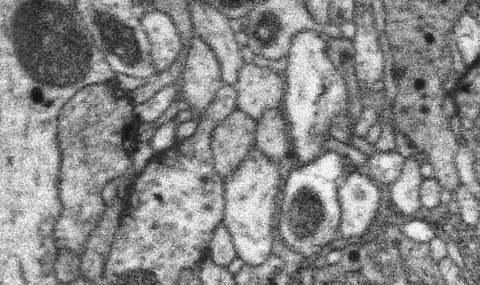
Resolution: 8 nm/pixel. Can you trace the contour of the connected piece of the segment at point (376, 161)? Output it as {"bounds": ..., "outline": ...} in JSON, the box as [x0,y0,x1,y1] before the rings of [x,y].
{"bounds":[366,150,404,186],"outline":[[[396,150],[388,152],[376,152],[372,156],[366,156],[366,166],[368,166],[368,176],[382,182],[384,186],[390,186],[398,180],[400,170],[404,166],[404,160]]]}

